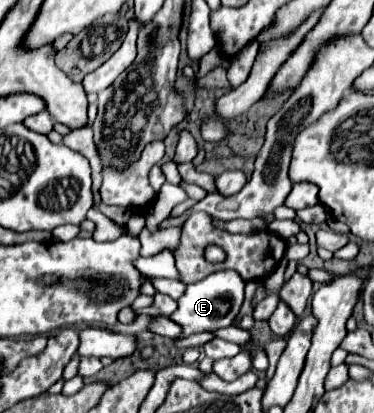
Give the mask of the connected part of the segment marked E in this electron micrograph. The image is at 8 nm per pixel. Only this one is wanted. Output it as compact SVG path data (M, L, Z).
M217 271L217 273L211 273L209 277L201 279L199 283L187 285L185 293L177 301L175 313L169 315L169 319L181 327L181 335L177 335L175 339L185 339L195 333L217 331L217 329L233 325L233 321L243 305L243 299L245 299L245 283L237 275L237 271Z

